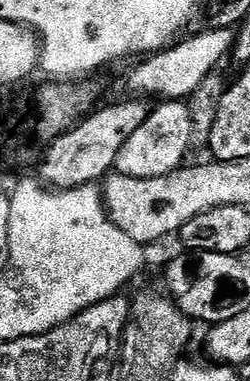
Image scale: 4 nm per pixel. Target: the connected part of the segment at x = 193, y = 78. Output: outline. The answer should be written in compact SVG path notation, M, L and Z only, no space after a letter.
M231 30L229 32L204 31L201 35L194 36L193 39L181 38L175 45L149 54L143 61L137 62L140 64L129 73L128 87L132 90L129 92L140 97L157 95L157 100L160 101L187 100L207 75L215 72L224 58L225 60L229 58L233 48L233 38Z

